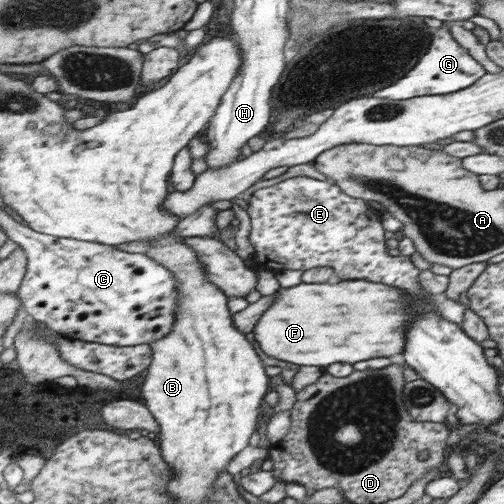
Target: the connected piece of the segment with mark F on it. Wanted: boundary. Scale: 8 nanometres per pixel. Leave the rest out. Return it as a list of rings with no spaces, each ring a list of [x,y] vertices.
[[[367,280],[338,284],[298,284],[280,288],[276,302],[260,316],[254,338],[270,358],[298,366],[330,366],[334,362],[356,364],[368,358],[392,356],[404,350],[404,332],[410,318],[399,288]]]

